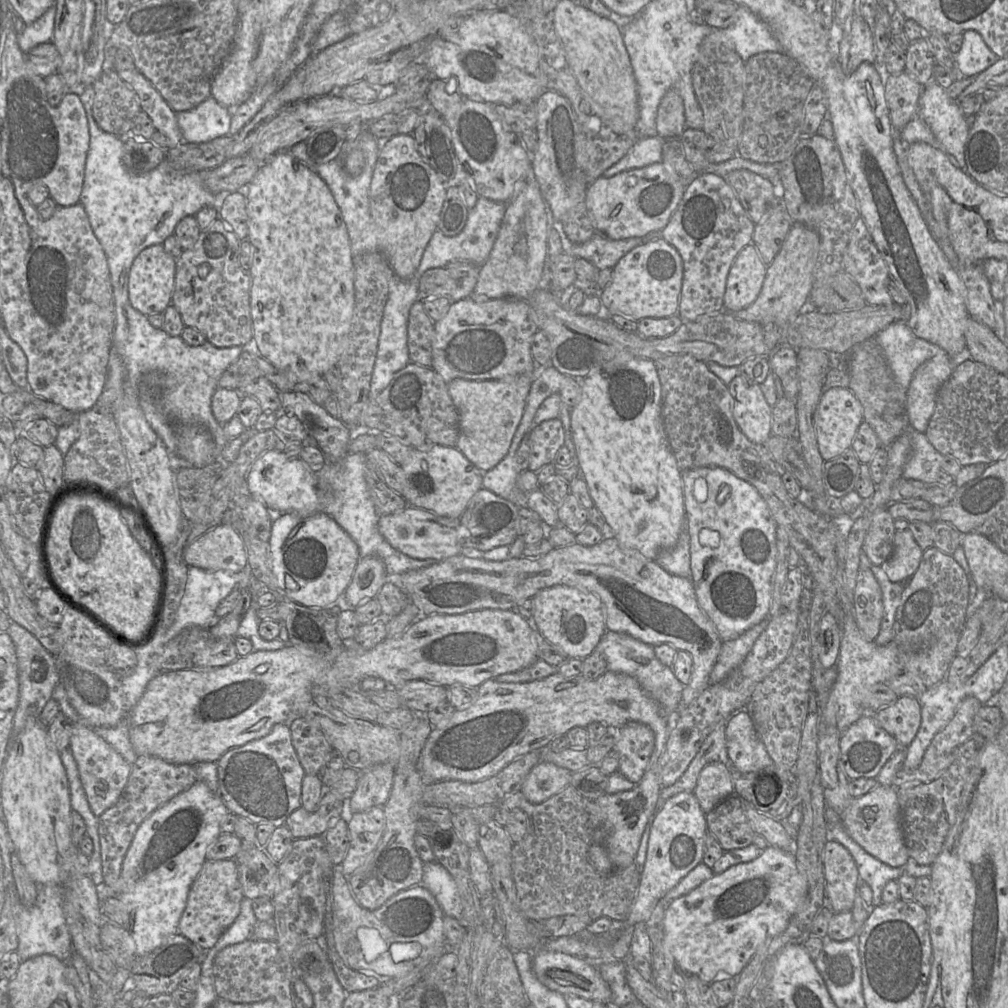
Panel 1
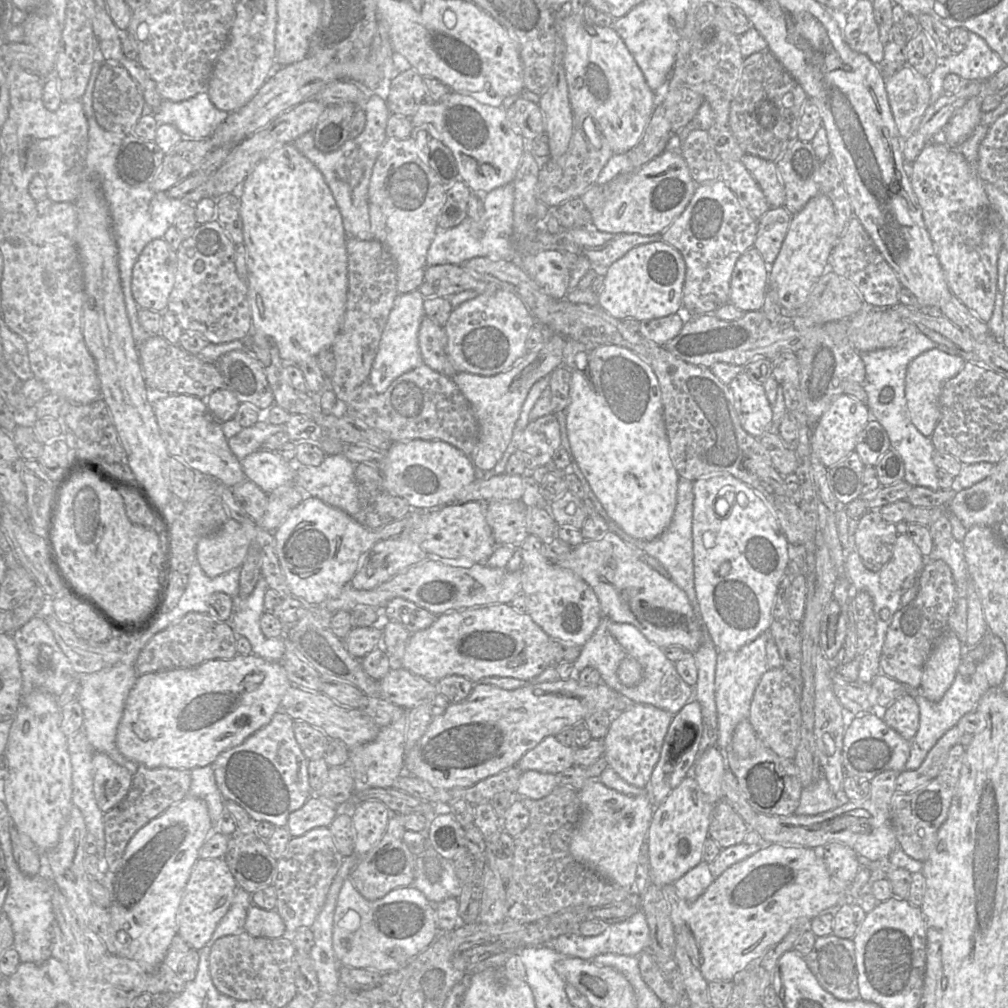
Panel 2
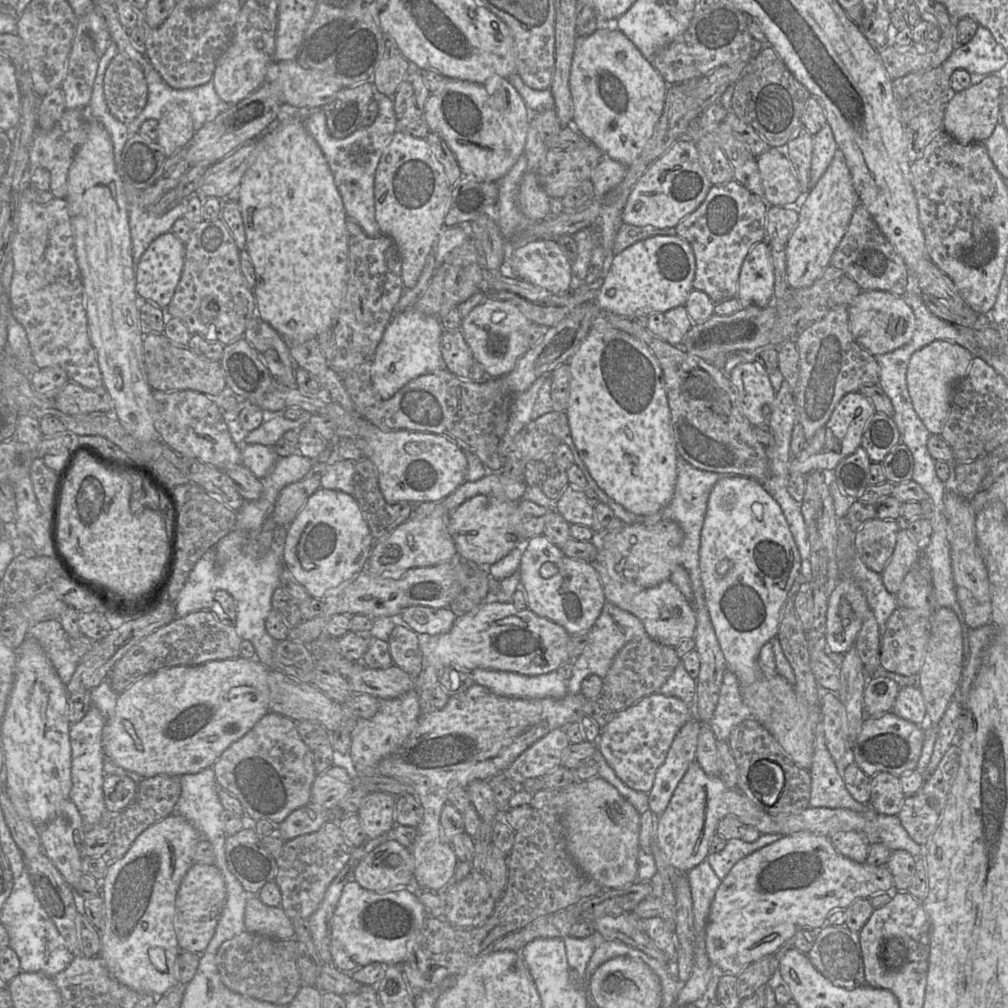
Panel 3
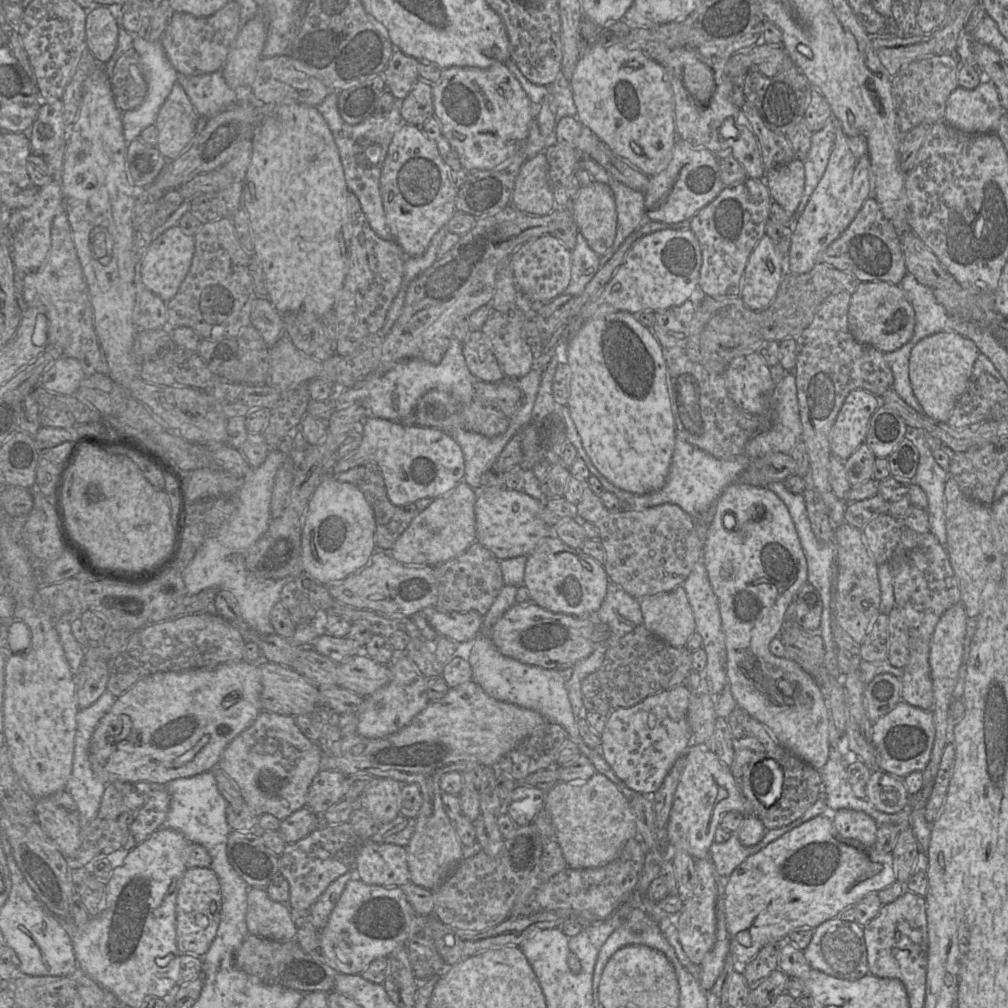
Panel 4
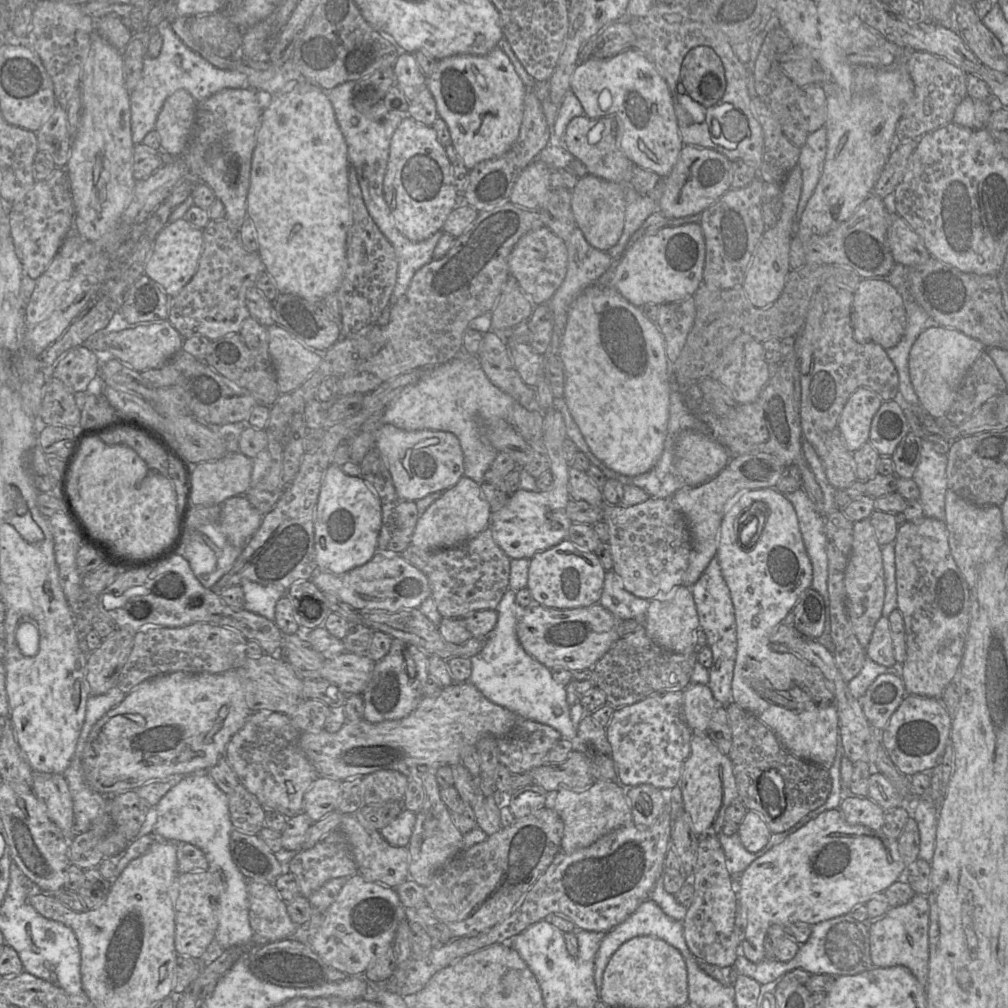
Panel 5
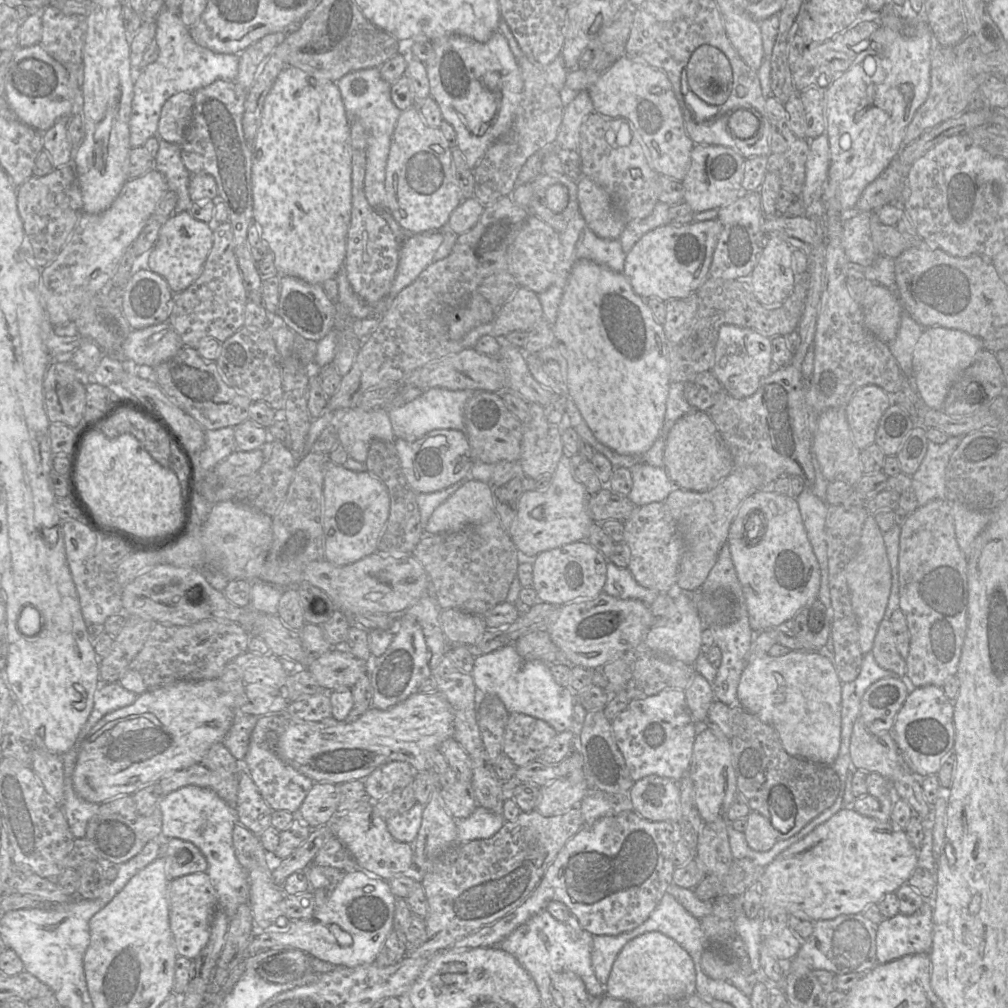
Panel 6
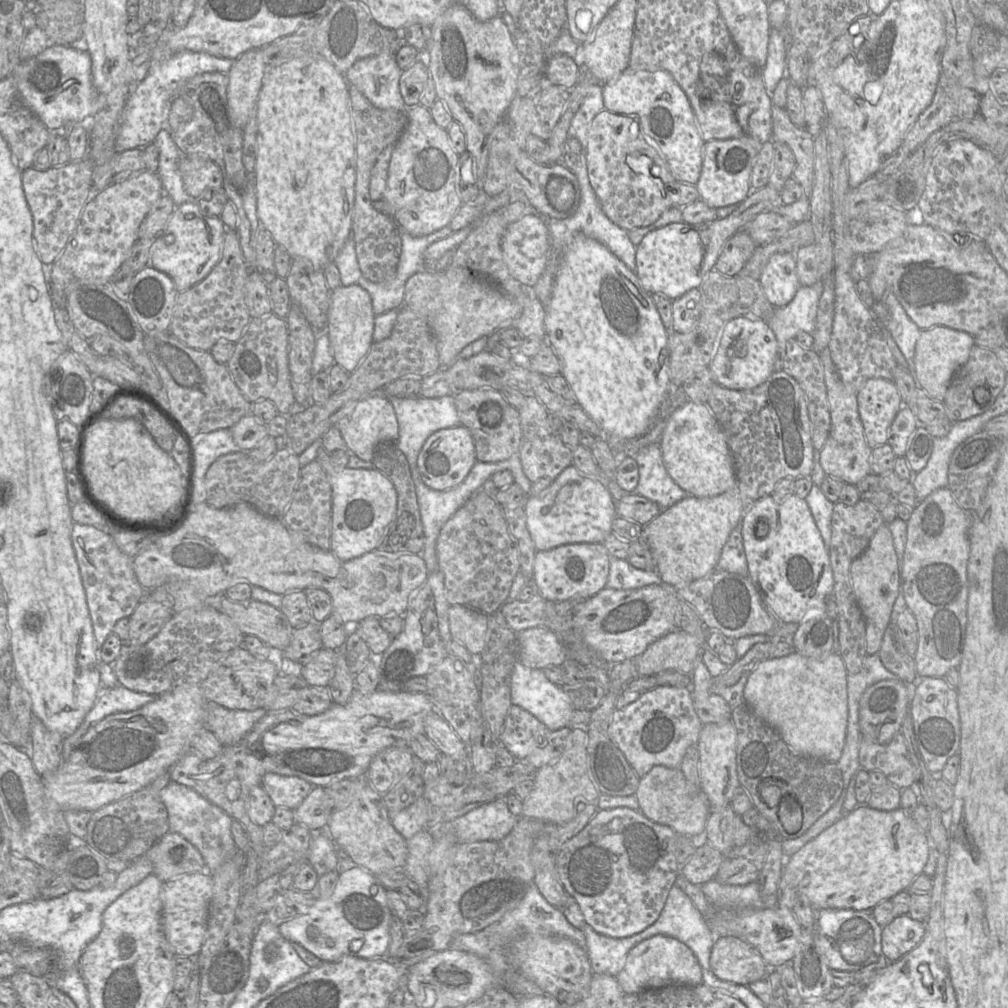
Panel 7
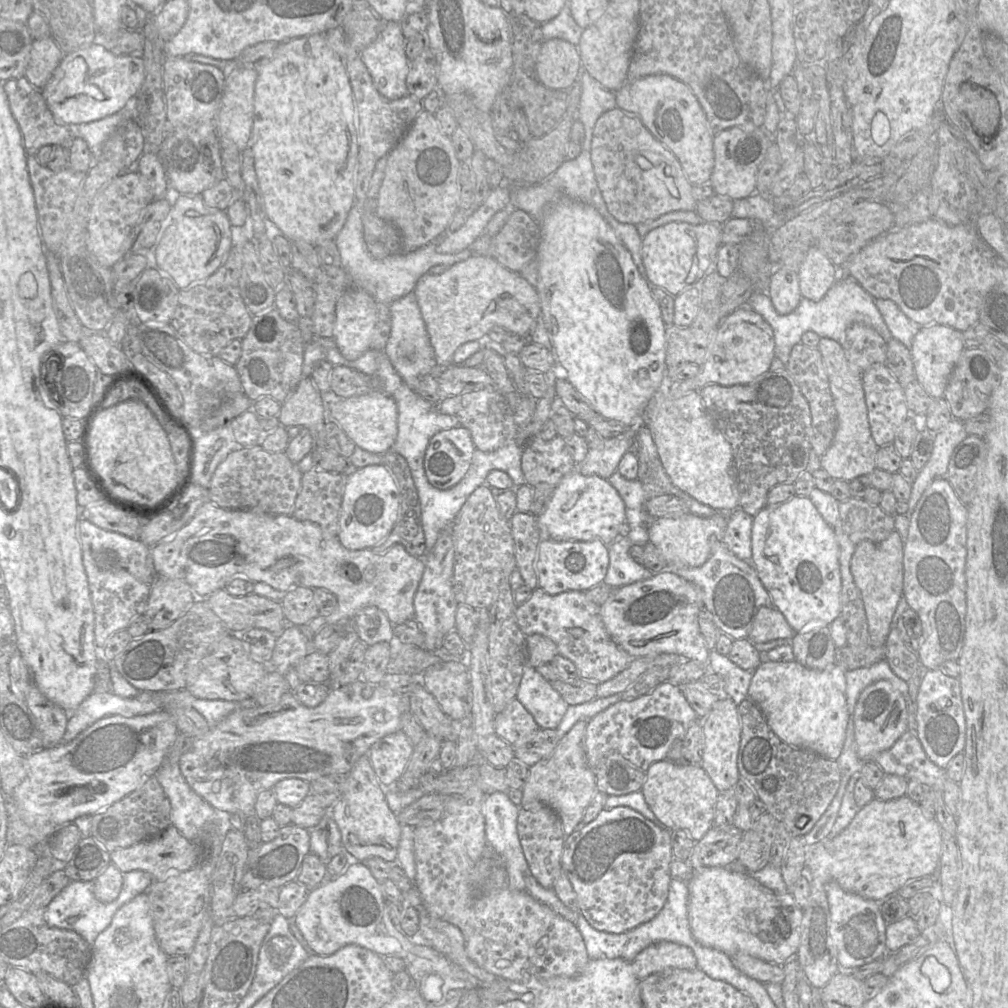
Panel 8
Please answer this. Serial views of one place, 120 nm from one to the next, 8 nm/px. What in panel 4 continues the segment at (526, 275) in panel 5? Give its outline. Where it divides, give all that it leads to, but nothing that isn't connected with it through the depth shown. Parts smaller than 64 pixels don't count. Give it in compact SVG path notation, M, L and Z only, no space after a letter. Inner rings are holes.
M552 234L529 240L510 256L519 292L532 304L545 304L565 292L571 279L571 251Z

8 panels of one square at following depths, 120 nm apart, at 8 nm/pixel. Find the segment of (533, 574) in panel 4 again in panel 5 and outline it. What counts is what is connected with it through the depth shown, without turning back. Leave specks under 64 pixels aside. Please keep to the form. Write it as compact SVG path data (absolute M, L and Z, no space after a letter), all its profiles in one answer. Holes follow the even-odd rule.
M569 540L537 552L531 559L527 588L533 600L548 608L571 609L599 603L605 579L605 569L599 558L584 551Z

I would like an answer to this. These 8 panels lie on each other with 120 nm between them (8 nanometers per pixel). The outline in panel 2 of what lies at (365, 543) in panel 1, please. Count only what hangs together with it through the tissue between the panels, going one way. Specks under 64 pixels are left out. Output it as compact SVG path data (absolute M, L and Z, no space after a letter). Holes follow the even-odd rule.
M342 453L326 455L324 461L319 466L298 465L294 484L306 496L318 498L332 507L341 509L358 522L364 524L364 514L359 503L358 489L354 475L355 467L356 464L348 460Z

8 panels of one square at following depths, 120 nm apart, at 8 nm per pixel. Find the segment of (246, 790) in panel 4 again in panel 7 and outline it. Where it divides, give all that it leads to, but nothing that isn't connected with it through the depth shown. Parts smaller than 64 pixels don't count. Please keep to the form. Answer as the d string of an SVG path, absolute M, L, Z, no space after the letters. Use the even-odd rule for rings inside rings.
M271 772L263 776L261 786L275 807L283 807L293 811L298 808L314 787L302 778Z

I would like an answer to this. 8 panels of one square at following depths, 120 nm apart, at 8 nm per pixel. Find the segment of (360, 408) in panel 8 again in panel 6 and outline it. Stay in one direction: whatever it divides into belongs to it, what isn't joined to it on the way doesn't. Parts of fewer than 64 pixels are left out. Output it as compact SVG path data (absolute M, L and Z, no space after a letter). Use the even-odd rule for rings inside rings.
M355 407L335 414L339 444L360 463L366 463L373 440L394 442L396 439L385 408L366 411Z

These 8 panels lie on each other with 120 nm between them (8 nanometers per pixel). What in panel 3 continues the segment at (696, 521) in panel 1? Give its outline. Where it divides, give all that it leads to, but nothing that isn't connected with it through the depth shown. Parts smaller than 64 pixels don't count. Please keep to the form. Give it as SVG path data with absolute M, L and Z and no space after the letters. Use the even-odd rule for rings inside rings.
M722 476L713 486L710 492L705 519L700 535L699 571L700 579L705 594L706 607L717 640L726 659L727 668L731 670L738 678L741 696L743 702L747 705L750 710L751 717L757 722L759 722L761 725L763 725L775 737L775 739L779 742L784 751L799 767L809 770L812 765L814 756L815 732L813 730L812 723L808 719L808 709L806 709L802 704L798 702L792 684L790 684L783 676L779 674L773 676L766 676L758 662L758 656L762 646L768 641L771 641L774 637L777 637L781 609L788 597L789 591L795 579L800 574L800 569L801 558L799 555L799 551L789 530L789 526L786 522L783 512L778 503L765 490L762 483L743 476ZM729 494L733 494L735 496L735 502L732 508L726 508L726 506L723 505L723 498Z

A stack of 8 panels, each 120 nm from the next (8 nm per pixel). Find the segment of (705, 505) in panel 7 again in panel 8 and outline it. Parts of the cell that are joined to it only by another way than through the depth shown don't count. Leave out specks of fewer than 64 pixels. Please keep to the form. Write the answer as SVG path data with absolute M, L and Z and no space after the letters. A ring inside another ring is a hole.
M692 513L655 519L648 529L651 542L666 560L668 567L697 568L710 557L712 544L722 541L728 525L729 513L700 517Z

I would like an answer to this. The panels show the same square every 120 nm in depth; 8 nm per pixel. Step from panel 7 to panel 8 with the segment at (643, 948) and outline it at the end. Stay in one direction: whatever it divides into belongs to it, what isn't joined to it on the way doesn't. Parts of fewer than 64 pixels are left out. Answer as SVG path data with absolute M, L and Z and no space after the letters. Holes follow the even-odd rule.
M670 941L654 943L636 955L631 962L639 980L670 969L697 969L696 958L690 948Z

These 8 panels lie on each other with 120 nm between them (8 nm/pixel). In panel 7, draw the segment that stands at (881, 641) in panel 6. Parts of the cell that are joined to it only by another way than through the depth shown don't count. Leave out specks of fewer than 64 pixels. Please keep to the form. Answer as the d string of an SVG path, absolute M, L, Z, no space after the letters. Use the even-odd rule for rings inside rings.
M895 622L888 624L877 654L887 670L897 675L905 684L912 684L917 675L914 657L907 653Z

